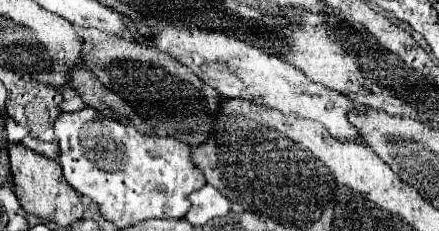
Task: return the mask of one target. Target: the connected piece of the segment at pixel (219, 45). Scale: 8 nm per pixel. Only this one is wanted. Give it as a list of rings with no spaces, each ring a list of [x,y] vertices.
[[[166,27],[160,35],[154,37],[154,43],[160,51],[172,55],[182,65],[190,67],[204,83],[220,91],[220,95],[228,99],[248,99],[272,109],[278,109],[284,115],[296,115],[298,119],[312,119],[322,123],[336,139],[344,141],[362,141],[360,131],[348,123],[348,115],[356,111],[356,115],[364,115],[364,109],[356,109],[346,95],[332,91],[320,83],[312,83],[306,75],[292,67],[288,61],[270,55],[258,47],[252,47],[234,37],[226,37],[218,31],[198,31],[198,29],[182,29],[176,31]]]

